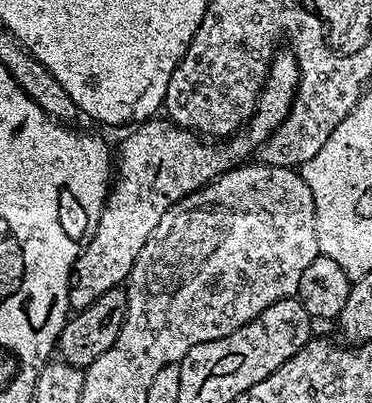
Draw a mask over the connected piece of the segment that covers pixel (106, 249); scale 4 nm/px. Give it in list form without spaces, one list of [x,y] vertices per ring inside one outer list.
[[[290,52],[277,53],[268,63],[268,74],[264,77],[264,86],[256,97],[256,108],[246,125],[237,130],[227,140],[217,141],[209,144],[201,135],[191,131],[183,130],[164,116],[153,116],[147,122],[139,123],[133,134],[124,138],[120,146],[120,154],[114,158],[114,177],[110,182],[108,199],[104,202],[102,212],[95,219],[90,231],[90,237],[85,241],[80,255],[76,257],[76,263],[72,266],[72,275],[68,278],[68,300],[67,305],[73,311],[85,310],[102,296],[102,292],[110,292],[123,287],[128,280],[129,272],[134,268],[134,260],[138,260],[138,252],[142,252],[142,244],[150,240],[150,232],[158,228],[158,220],[166,216],[166,212],[178,200],[190,196],[196,190],[209,186],[215,178],[226,173],[227,170],[235,170],[238,164],[249,161],[248,158],[257,153],[271,134],[282,124],[282,120],[288,114],[292,101],[296,99],[298,84],[300,83],[300,69],[296,63],[296,57]]]

